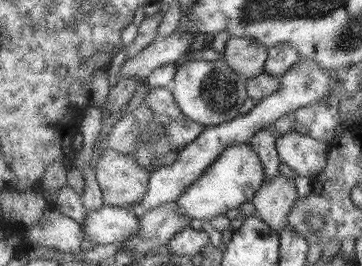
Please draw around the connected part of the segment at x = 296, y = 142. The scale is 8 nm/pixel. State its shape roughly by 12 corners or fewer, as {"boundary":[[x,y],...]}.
{"boundary":[[290,131],[275,138],[294,176],[325,169],[330,142]]}

